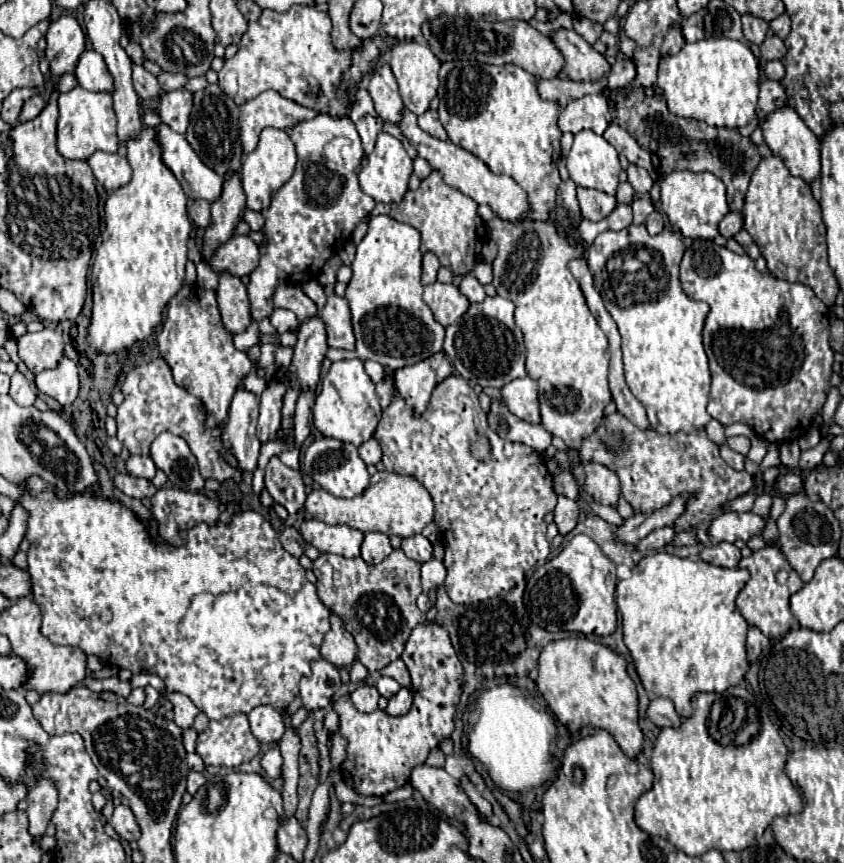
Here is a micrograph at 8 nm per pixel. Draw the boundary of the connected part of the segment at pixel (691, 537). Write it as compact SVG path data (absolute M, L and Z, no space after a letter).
M693 528L690 529L689 531L683 531L679 534L676 534L671 544L677 546L693 545L697 543L695 537L696 537L696 530Z

